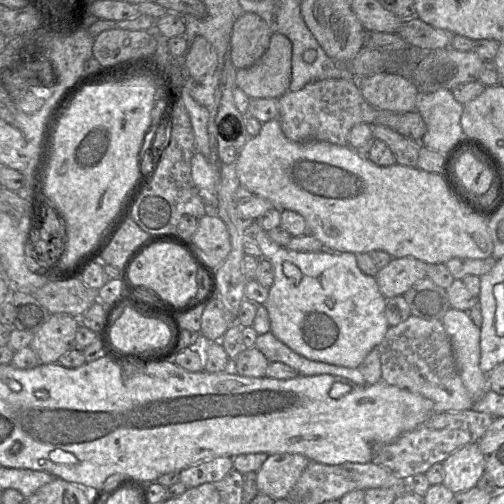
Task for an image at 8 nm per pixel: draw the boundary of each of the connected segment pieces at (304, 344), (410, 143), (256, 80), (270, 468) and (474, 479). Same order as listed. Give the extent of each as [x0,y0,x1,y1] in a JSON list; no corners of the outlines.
[[247,221,390,368],[371,124,421,167],[236,33,291,99],[256,454,310,501],[443,443,485,494]]

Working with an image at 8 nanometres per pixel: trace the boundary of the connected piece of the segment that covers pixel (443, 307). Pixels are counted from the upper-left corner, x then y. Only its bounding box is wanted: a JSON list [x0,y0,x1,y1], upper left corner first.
[403,277,450,320]

